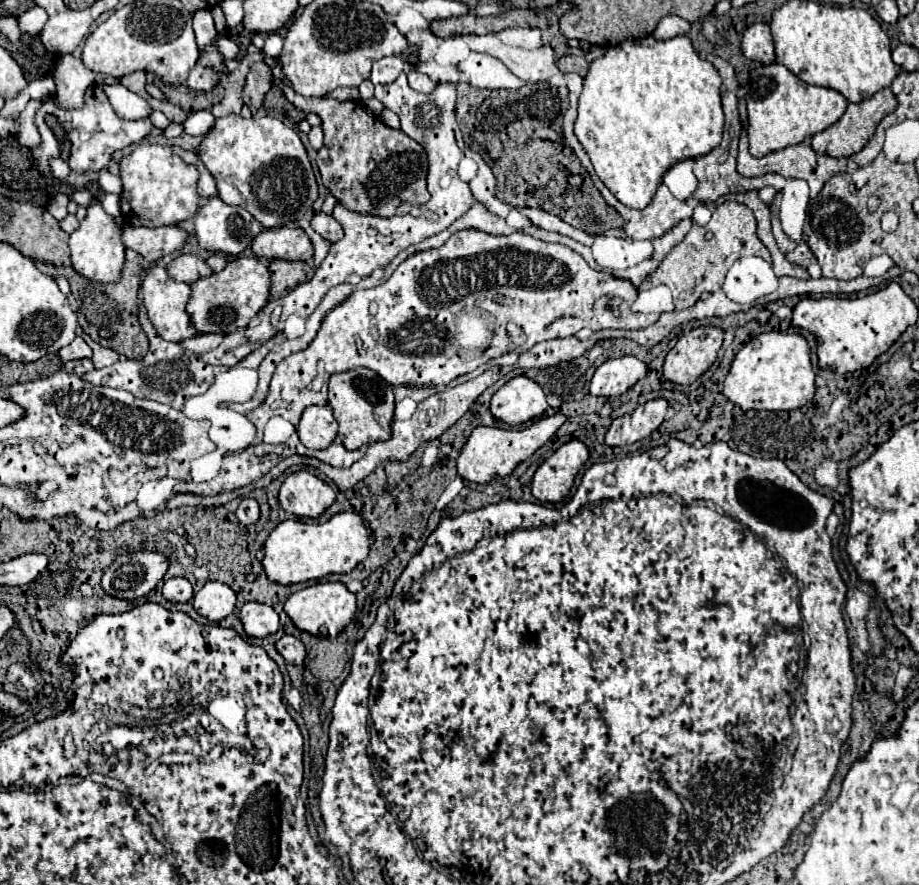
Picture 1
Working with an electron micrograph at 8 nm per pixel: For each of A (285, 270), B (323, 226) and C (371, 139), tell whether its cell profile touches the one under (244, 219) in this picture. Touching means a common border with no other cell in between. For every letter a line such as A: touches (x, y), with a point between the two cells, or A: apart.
A: apart
B: apart
C: apart

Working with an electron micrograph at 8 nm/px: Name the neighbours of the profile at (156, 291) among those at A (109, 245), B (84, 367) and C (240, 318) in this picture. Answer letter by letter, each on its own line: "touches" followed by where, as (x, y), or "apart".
A: apart
B: apart
C: touches (188, 312)

